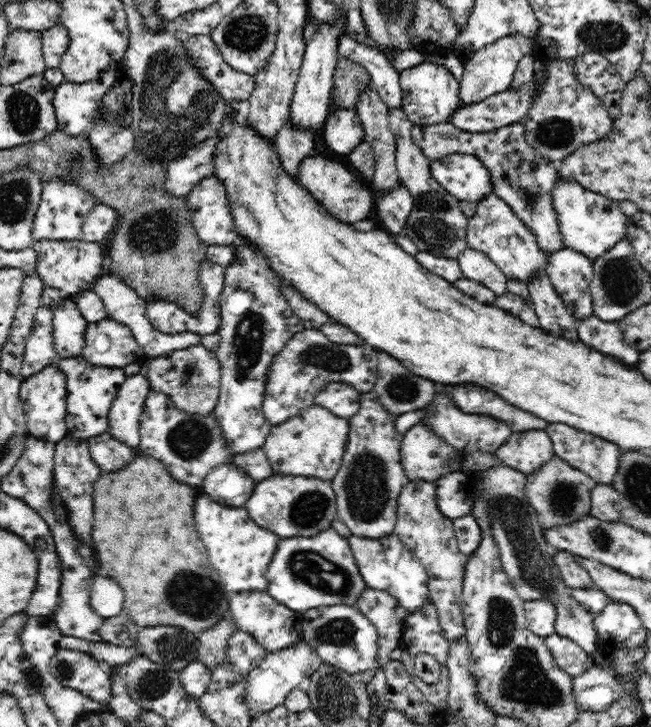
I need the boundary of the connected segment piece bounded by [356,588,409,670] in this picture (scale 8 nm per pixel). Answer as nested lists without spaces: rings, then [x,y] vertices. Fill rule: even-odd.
[[[366,588],[356,602],[356,608],[377,628],[378,647],[376,670],[390,661],[390,653],[399,648],[403,638],[406,616],[409,612],[402,608],[389,592]]]

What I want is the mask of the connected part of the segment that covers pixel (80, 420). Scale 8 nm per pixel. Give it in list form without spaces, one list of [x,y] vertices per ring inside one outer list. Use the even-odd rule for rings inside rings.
[[[82,355],[58,358],[54,364],[63,371],[67,380],[67,427],[71,439],[86,441],[87,438],[109,432],[108,415],[112,401],[120,385],[126,380],[123,367],[96,366]]]

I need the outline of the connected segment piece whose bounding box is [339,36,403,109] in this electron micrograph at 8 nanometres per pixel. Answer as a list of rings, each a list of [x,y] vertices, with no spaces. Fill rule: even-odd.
[[[348,36],[339,41],[339,58],[348,58],[366,68],[376,86],[380,99],[389,109],[402,105],[402,88],[399,72],[390,60],[378,49],[358,43]]]

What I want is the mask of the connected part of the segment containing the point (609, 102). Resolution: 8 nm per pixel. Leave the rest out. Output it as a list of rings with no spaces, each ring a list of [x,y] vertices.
[[[588,53],[584,54],[584,56],[578,56],[573,62],[577,79],[586,87],[590,88],[590,91],[592,91],[596,97],[600,98],[608,114],[613,120],[616,120],[616,118],[621,115],[620,101],[623,96],[623,89],[626,87],[626,81],[622,80],[616,68],[598,53]]]

